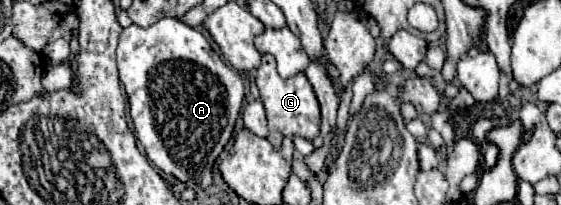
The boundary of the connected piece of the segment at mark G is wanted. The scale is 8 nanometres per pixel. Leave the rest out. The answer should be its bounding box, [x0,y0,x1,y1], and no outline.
[256,54,320,148]

